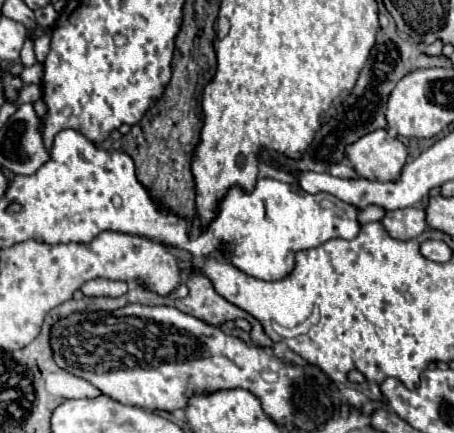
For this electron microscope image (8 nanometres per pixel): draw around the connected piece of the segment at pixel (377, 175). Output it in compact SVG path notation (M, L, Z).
M375 130L357 140L347 150L349 162L361 178L373 182L395 182L407 164L407 148L401 140L391 138L387 130Z

